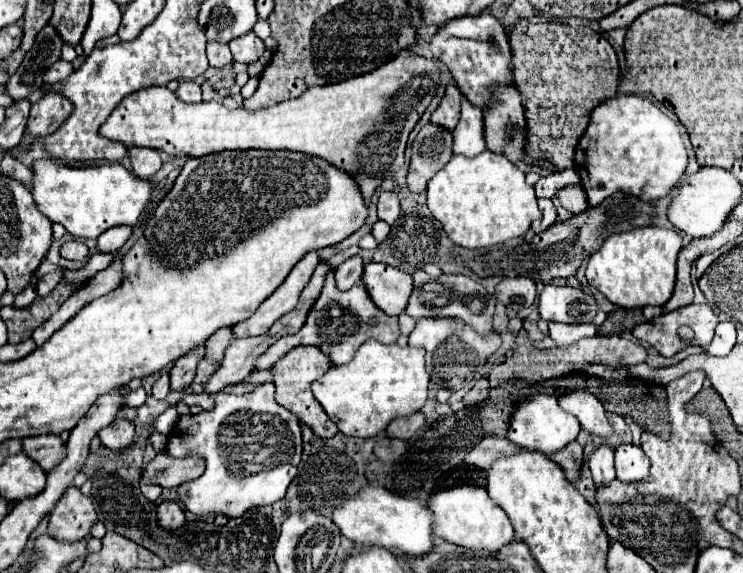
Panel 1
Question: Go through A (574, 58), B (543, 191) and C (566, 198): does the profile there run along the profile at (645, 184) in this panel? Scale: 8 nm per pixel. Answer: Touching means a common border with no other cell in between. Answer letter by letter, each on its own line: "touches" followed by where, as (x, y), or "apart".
A: touches (588, 125)
B: touches (578, 174)
C: touches (584, 194)

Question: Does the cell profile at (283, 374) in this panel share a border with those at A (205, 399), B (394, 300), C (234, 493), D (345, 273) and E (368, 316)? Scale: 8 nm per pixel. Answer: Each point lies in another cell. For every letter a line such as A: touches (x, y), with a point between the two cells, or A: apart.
A: apart
B: apart
C: touches (282, 405)
D: apart
E: touches (305, 345)

